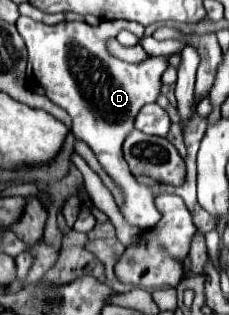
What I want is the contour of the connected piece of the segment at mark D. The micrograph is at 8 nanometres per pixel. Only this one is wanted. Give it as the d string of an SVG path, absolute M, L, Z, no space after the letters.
M21 16L17 20L17 30L27 46L27 85L35 93L43 94L61 106L73 120L73 134L87 142L95 152L107 174L123 188L125 204L121 214L129 224L143 230L155 228L161 220L149 186L139 184L123 158L121 146L125 136L133 130L133 116L141 106L155 102L161 92L161 74L167 68L167 58L157 56L141 64L127 64L107 54L105 40L111 36L111 26L135 26L135 22L113 20L101 22L99 26L89 26L87 22L63 20L53 26L35 22Z

